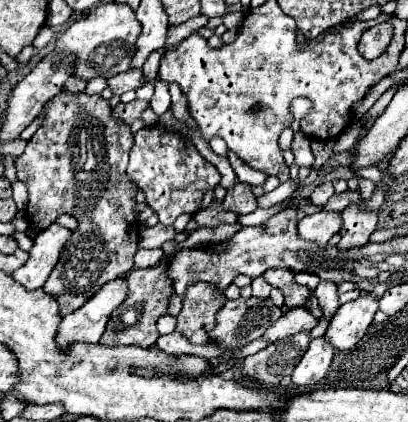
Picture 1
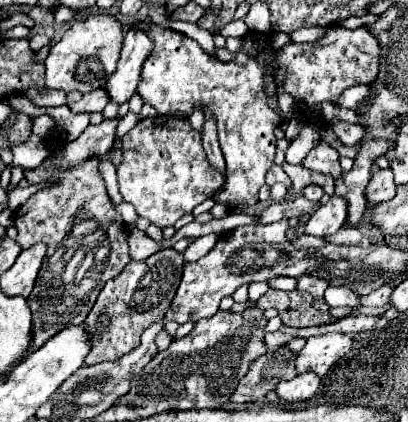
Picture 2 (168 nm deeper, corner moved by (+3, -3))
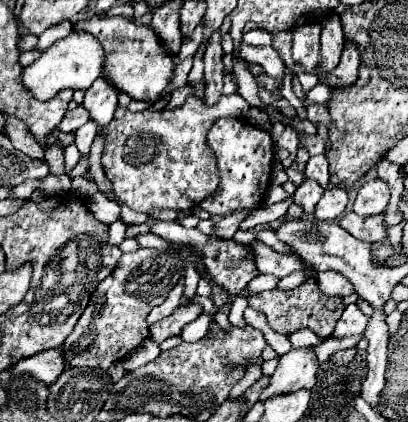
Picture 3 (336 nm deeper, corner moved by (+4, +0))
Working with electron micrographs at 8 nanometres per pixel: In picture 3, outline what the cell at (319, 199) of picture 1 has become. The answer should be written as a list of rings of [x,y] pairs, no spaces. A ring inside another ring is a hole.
[[[306,179],[306,181],[296,189],[296,193],[294,193],[294,203],[302,205],[304,211],[306,211],[308,215],[312,215],[312,211],[314,211],[316,203],[320,201],[322,195],[324,195],[324,189],[322,189],[316,181]]]

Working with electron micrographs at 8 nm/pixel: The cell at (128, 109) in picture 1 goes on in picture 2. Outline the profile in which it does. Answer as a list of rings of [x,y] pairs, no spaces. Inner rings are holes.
[[[103,120],[97,126],[87,126],[85,132],[75,140],[65,144],[65,154],[63,154],[63,166],[61,172],[67,172],[69,168],[79,166],[81,162],[97,156],[105,156],[107,150],[113,144],[113,136],[115,136],[115,128],[117,128],[119,120]]]

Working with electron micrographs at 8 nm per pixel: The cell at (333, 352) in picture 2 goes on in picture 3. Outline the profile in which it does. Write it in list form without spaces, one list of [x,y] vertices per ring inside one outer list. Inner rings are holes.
[[[298,347],[280,357],[270,385],[262,391],[260,401],[278,393],[292,393],[298,389],[312,389],[318,381],[318,359],[314,347]]]

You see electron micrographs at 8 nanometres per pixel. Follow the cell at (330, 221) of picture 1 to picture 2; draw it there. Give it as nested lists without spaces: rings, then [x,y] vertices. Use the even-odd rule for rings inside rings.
[[[331,196],[327,204],[317,208],[311,220],[305,224],[305,232],[311,236],[331,236],[347,220],[347,200],[341,196]]]

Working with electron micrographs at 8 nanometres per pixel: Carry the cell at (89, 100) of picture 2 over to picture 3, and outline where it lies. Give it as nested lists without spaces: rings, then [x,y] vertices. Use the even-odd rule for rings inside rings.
[[[78,105],[76,109],[70,109],[70,111],[64,115],[64,119],[60,121],[58,127],[60,127],[60,131],[70,133],[70,131],[80,129],[86,121],[88,121],[88,109],[84,109],[82,105]]]

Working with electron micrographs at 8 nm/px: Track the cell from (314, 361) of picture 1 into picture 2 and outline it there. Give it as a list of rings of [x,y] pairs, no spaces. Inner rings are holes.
[[[313,372],[295,376],[293,380],[277,384],[275,392],[281,402],[305,402],[309,400],[319,388],[319,376],[313,376]]]

